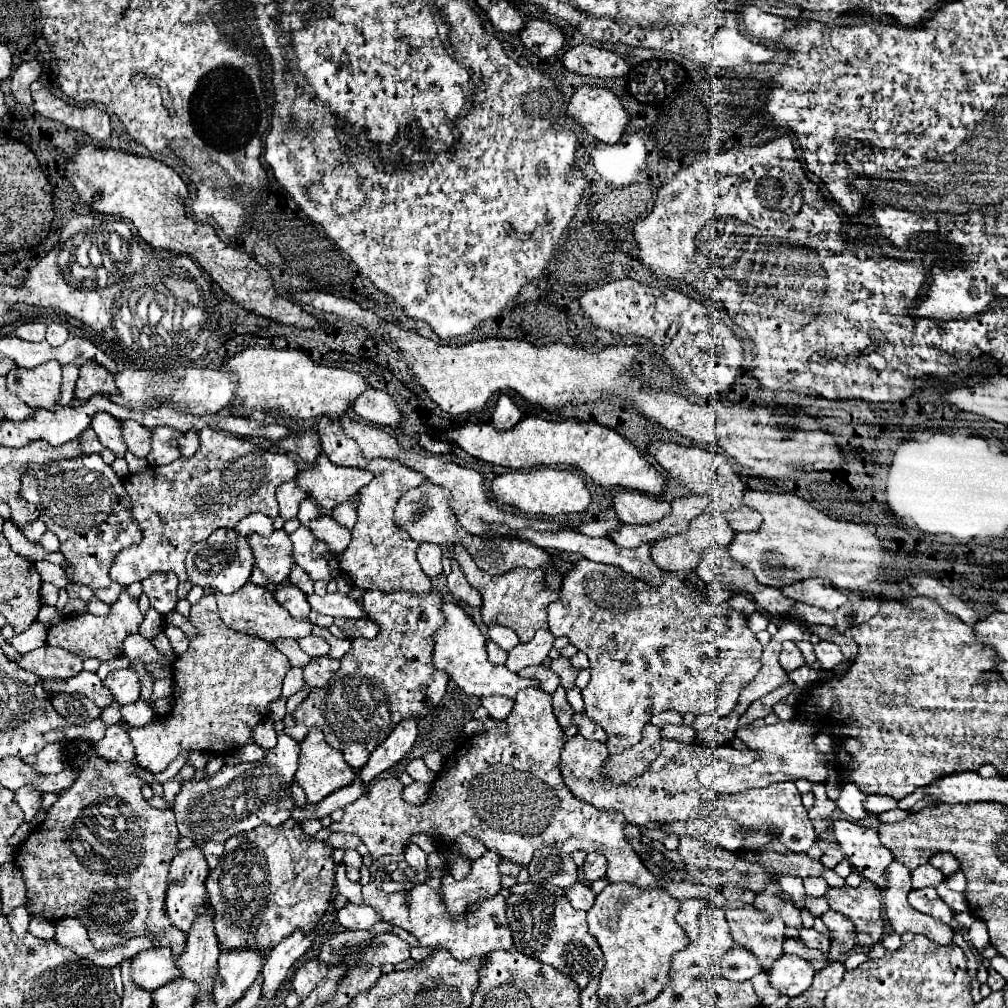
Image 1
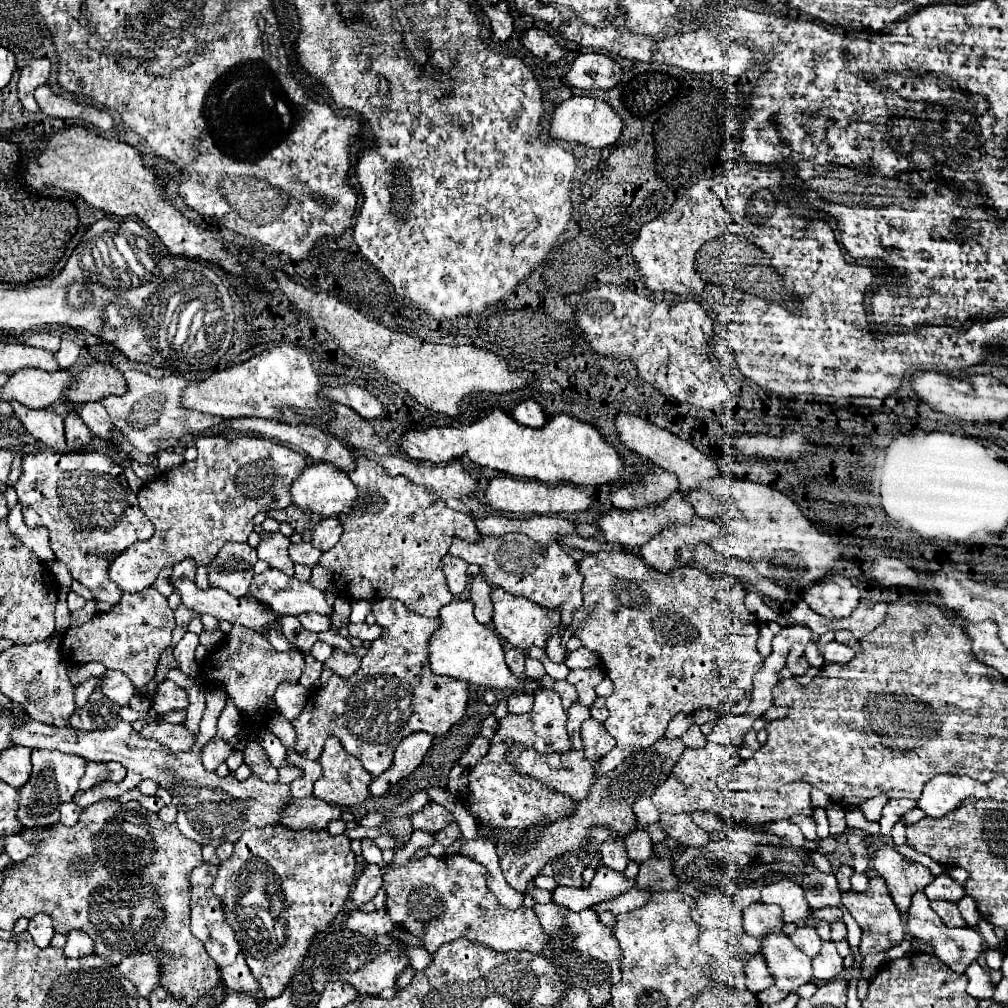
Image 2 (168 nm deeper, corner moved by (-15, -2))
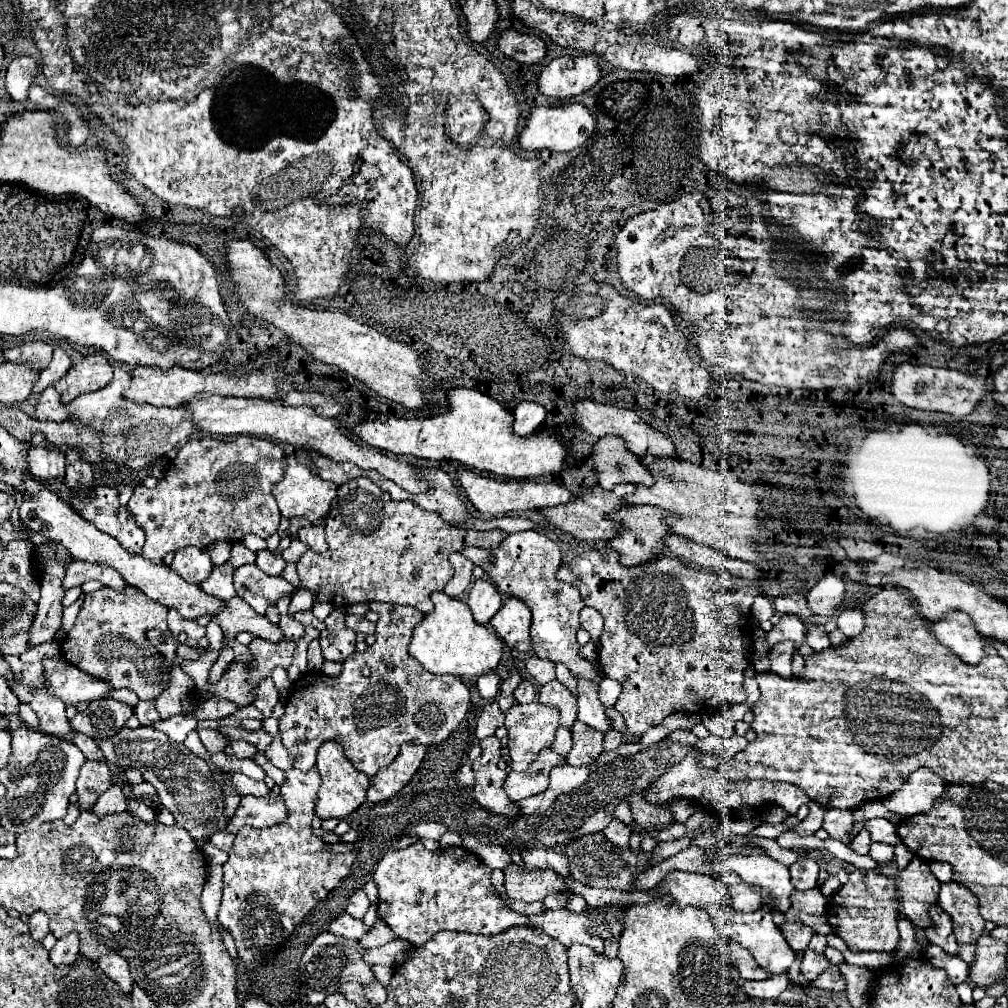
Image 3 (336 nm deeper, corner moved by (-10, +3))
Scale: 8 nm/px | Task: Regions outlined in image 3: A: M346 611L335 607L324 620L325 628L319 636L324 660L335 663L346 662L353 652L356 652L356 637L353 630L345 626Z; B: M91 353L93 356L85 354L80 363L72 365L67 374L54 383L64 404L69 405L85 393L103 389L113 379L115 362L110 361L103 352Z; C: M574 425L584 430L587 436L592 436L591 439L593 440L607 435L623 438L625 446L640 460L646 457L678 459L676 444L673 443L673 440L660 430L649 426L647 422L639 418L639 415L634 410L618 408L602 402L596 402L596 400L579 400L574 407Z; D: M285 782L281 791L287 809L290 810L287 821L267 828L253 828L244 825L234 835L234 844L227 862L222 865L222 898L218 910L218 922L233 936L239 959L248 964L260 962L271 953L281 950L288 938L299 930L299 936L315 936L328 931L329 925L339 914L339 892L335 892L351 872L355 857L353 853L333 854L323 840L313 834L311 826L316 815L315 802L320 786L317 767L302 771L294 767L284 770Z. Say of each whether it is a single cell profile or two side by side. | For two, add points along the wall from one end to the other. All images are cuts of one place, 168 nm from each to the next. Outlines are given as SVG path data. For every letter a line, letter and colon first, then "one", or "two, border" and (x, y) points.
A: one
B: one
C: one
D: one

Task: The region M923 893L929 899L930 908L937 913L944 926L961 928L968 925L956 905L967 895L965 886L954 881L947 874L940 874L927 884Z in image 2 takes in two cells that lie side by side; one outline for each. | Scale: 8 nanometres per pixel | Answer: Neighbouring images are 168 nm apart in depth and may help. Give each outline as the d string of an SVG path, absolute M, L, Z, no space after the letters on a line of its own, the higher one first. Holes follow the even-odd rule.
M947 874L935 876L935 878L927 884L923 893L926 894L929 901L943 900L956 904L967 895L965 886L954 881L954 879L951 879Z
M932 900L930 902L930 908L937 913L938 918L944 922L944 926L951 928L961 928L966 927L964 917L958 910L958 905L956 903L951 903L943 900Z

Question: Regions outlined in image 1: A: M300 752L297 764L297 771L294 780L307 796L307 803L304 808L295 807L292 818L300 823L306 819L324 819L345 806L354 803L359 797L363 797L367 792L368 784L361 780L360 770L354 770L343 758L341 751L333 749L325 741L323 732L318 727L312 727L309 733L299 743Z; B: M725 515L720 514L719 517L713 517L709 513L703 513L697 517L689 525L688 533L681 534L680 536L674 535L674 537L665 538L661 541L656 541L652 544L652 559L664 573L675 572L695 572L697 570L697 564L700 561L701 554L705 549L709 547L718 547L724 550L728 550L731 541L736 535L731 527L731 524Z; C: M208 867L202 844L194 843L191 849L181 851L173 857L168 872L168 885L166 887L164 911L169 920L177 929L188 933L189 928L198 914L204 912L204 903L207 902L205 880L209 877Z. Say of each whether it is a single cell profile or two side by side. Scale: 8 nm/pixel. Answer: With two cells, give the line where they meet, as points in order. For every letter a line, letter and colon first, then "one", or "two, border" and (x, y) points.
A: two, border (356, 770), (353, 780), (347, 785), (333, 790), (317, 802), (308, 802)
B: one
C: one

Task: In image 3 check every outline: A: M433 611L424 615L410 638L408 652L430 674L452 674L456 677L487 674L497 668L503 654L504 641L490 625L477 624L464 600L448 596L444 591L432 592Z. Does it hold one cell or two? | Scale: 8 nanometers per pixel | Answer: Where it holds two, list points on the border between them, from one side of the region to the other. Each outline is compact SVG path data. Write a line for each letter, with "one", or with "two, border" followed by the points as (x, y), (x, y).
A: one

